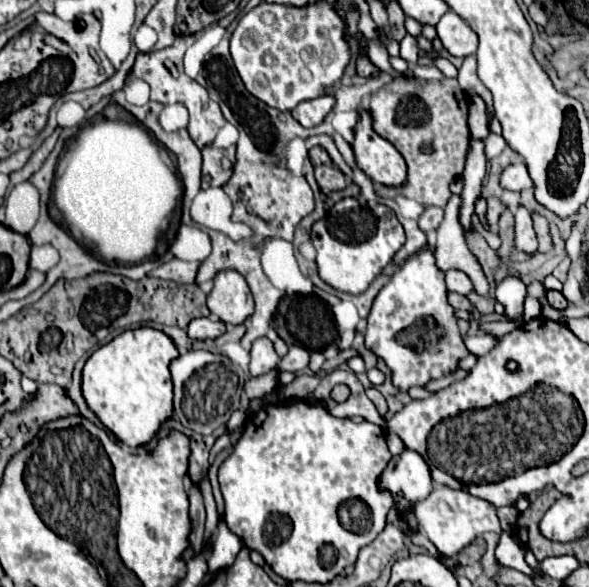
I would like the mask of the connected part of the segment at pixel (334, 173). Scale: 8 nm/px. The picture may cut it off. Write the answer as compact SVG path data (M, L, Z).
M320 165L315 167L314 175L321 191L326 195L345 187L345 175L333 165Z

